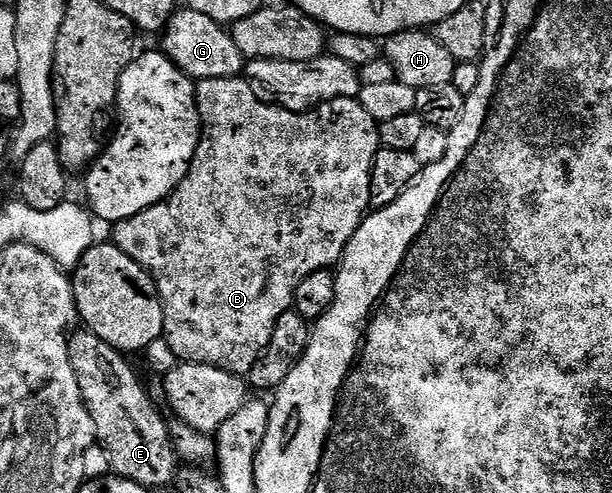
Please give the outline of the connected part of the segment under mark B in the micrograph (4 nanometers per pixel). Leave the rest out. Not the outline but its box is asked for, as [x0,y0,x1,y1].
[112,75,381,377]

